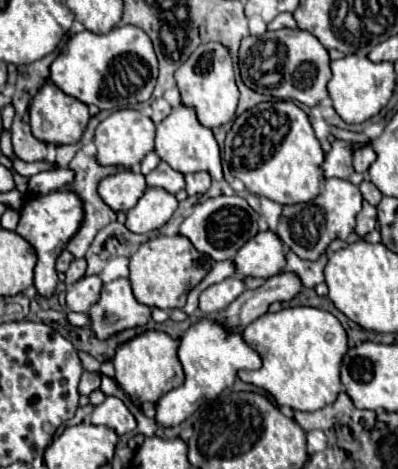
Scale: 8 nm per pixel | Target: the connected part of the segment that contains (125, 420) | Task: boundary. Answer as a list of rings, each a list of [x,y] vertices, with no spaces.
[[[106,396],[106,400],[94,408],[90,420],[92,424],[102,424],[112,428],[118,436],[128,434],[136,428],[136,420],[130,414],[130,410],[124,406],[120,398],[114,396]]]

